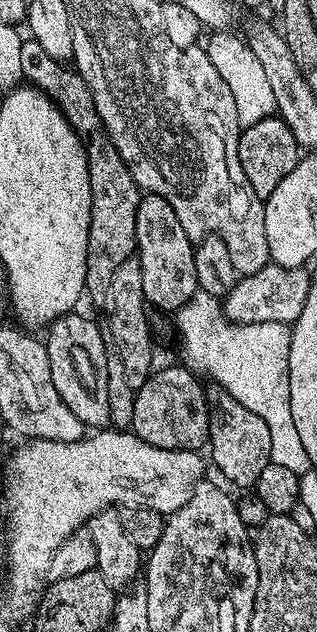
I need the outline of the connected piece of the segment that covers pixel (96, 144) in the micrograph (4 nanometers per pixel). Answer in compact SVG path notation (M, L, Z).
M25 40L21 44L22 75L31 88L40 89L62 111L66 123L84 142L88 170L90 171L90 231L88 232L88 254L86 255L86 289L89 294L99 294L110 283L110 275L118 271L118 263L136 251L136 220L142 190L130 175L122 155L104 130L98 107L94 107L94 95L86 87L86 79L77 73L71 64L52 59L37 41Z

